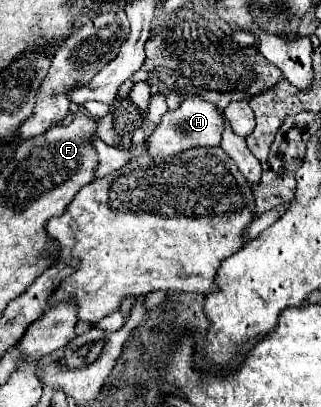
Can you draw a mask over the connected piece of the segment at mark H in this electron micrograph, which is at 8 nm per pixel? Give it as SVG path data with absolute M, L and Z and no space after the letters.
M200 93L188 95L176 111L168 111L154 133L148 137L148 155L174 157L192 147L218 147L222 135L222 109L218 109L212 101L206 101Z

